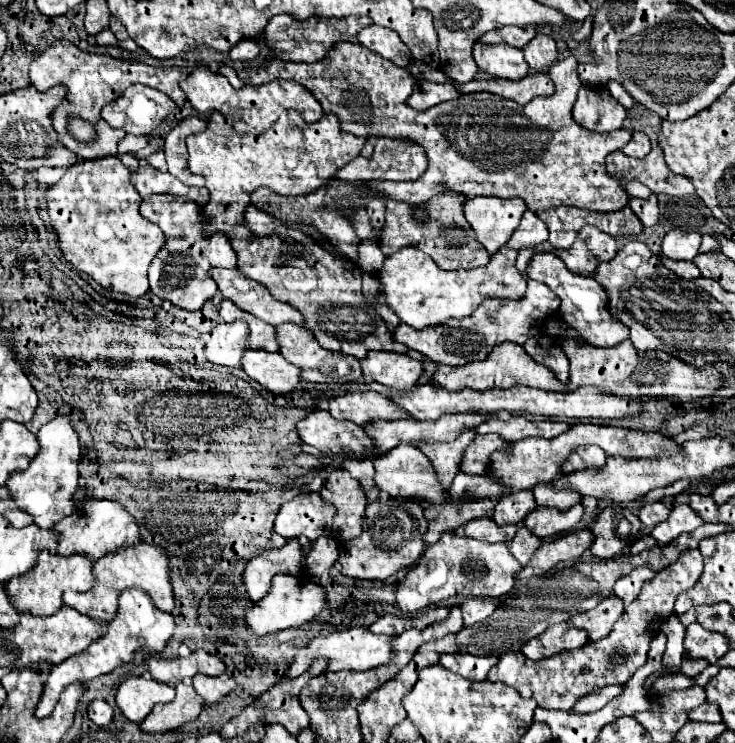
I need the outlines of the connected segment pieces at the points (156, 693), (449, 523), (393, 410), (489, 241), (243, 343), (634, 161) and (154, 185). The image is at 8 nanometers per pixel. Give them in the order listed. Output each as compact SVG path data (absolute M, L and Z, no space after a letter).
M131 676L119 684L115 702L127 720L141 722L155 704L165 704L173 698L175 690L167 684L145 680L143 676Z
M489 498L471 500L463 504L429 504L425 506L425 518L429 522L425 532L425 544L435 544L443 532L457 530L479 516L491 516L493 502Z
M373 390L347 392L343 396L331 398L327 408L333 418L351 420L359 426L363 426L375 418L381 418L381 420L409 418L409 414L405 414L405 410L397 408L389 398L385 398Z
M471 198L465 202L465 218L489 254L495 254L511 238L525 210L521 198Z
M247 322L217 324L211 330L211 340L205 344L205 358L219 366L239 366L247 348L249 328Z
M653 146L645 158L629 158L621 150L615 150L607 156L605 168L609 176L617 178L621 184L631 180L639 180L645 184L653 194L667 194L667 196L693 196L695 188L685 176L673 174L669 166L665 166L663 150Z
M143 164L135 170L135 188L145 198L151 194L173 194L173 196L187 196L189 200L203 206L209 200L209 192L205 188L183 186L175 176L169 172L155 170L149 164Z

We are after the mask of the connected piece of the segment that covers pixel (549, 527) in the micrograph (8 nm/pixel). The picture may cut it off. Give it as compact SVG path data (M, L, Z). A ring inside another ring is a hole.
M581 502L577 506L571 506L565 512L551 510L551 508L535 508L525 518L525 526L539 538L549 538L549 536L563 534L571 530L575 524L579 524L583 518L583 512L585 512L585 506Z

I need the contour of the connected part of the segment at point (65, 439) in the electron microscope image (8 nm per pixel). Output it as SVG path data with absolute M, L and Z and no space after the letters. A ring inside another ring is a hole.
M57 416L55 420L41 426L37 440L41 446L39 454L31 460L31 464L25 472L13 472L9 476L7 490L9 490L9 496L13 498L13 502L21 510L31 514L39 528L49 530L55 522L73 514L73 510L75 510L73 496L77 492L77 480L79 480L77 466L79 466L81 446L79 446L77 432L69 424L67 416Z

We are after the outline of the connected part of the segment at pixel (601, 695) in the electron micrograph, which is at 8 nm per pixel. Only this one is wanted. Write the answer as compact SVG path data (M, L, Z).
M605 686L605 688L599 688L595 690L593 694L587 694L583 696L573 712L595 712L595 710L601 710L605 704L609 704L613 698L617 698L617 694L621 694L623 686Z

